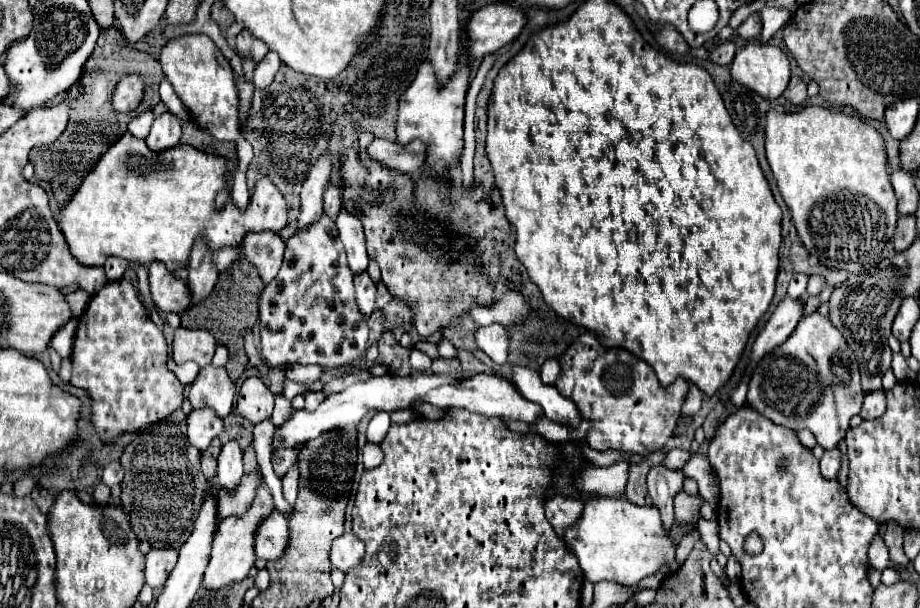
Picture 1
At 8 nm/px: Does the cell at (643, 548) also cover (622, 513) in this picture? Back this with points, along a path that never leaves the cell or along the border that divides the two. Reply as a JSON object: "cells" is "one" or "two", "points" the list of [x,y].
{"cells":"one","points":[[626,533]]}

